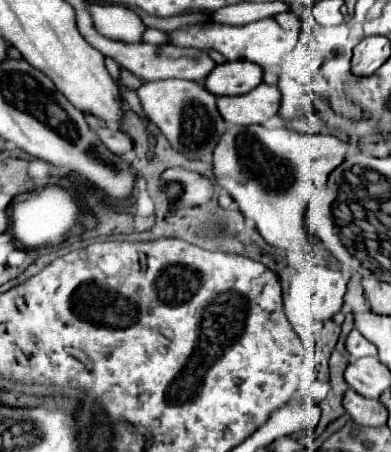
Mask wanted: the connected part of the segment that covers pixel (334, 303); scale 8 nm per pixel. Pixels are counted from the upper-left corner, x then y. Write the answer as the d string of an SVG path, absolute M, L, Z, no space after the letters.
M302 264L302 270L294 272L298 274L296 278L304 278L304 284L302 282L294 282L290 284L286 296L284 296L284 304L286 304L286 310L288 310L288 316L296 320L296 316L306 316L306 318L312 318L312 320L320 320L320 322L326 322L326 320L332 320L336 314L332 314L334 308L338 308L338 312L342 310L344 306L344 294L346 294L346 280L340 272L336 270L330 270L330 268L324 268L324 266L312 266L312 264Z

